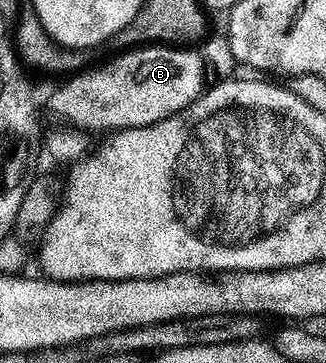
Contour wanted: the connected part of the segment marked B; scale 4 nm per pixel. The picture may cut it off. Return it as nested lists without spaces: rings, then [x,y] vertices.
[[[149,44],[127,49],[114,57],[116,58],[111,62],[106,62],[95,70],[83,69],[75,73],[75,78],[68,79],[51,96],[51,108],[60,117],[67,118],[65,121],[71,127],[85,132],[113,132],[147,126],[188,108],[200,97],[207,85],[207,63],[194,48]]]

